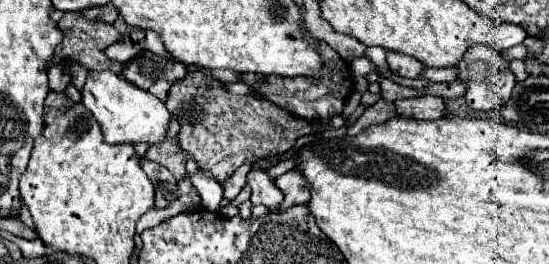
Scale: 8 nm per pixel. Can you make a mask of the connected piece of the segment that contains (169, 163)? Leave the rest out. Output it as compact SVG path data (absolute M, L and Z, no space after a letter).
M164 141L162 145L152 145L148 151L146 151L146 157L150 161L156 161L160 163L162 167L166 167L176 181L182 181L188 173L184 169L184 157L182 157L182 149L172 141Z

